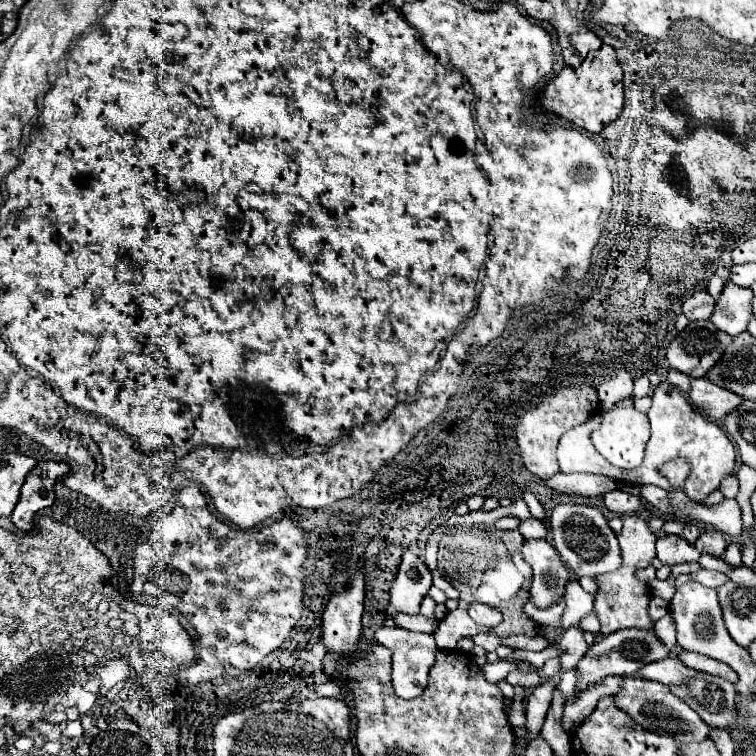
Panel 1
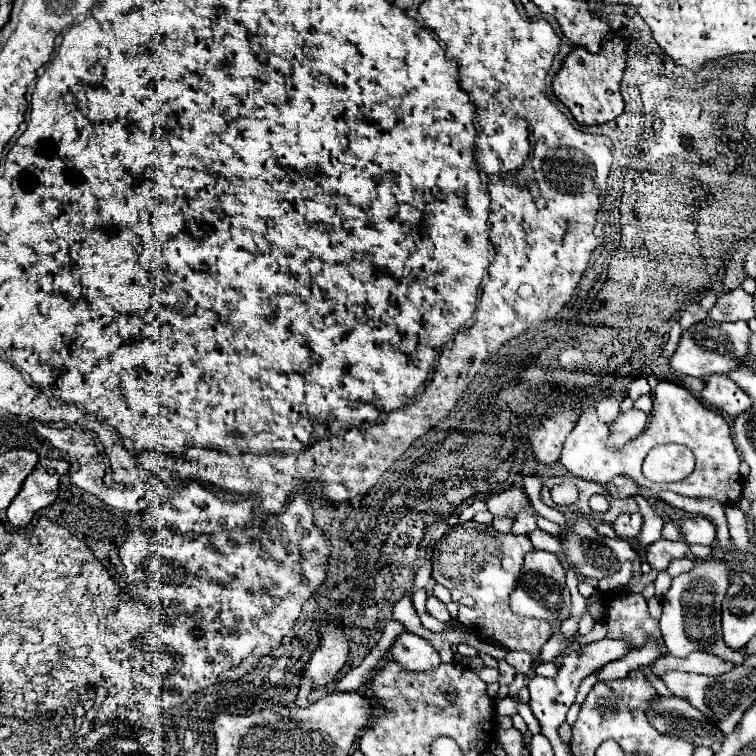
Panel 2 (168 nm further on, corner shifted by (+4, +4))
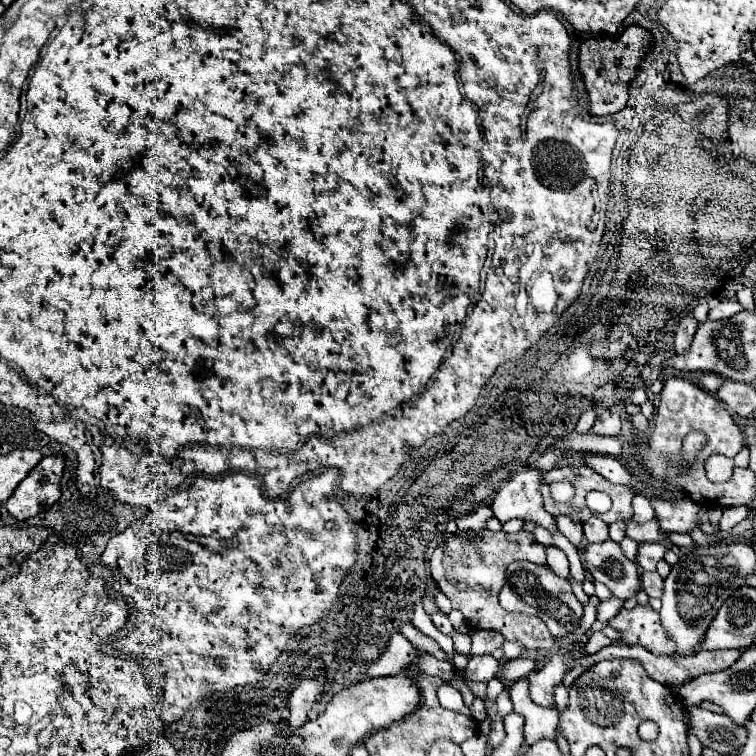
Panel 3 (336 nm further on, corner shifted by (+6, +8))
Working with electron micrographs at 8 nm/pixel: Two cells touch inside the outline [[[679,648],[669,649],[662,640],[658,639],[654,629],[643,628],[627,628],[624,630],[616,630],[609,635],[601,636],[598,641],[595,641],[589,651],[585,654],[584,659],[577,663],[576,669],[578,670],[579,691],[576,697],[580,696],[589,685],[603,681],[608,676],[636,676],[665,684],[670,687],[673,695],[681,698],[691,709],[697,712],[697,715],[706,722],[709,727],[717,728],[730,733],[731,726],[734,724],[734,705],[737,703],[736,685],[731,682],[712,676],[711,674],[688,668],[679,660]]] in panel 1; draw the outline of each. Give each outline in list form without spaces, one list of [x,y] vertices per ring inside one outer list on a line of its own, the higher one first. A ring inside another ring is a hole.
[[[627,628],[601,636],[589,647],[584,659],[577,663],[579,691],[576,697],[580,696],[589,685],[603,681],[608,676],[636,676],[641,665],[664,660],[667,657],[678,657],[678,654],[680,654],[679,648],[669,649],[662,640],[658,639],[653,628]]]
[[[667,657],[641,665],[638,677],[665,684],[670,687],[673,695],[681,698],[709,727],[717,728],[730,733],[734,724],[734,705],[737,703],[736,685],[731,682],[712,676],[711,674],[688,668],[679,660],[679,657]]]

